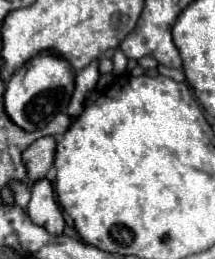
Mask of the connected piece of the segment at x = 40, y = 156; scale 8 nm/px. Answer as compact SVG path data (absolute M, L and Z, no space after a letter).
M41 137L23 151L23 163L27 167L27 177L31 185L47 177L47 171L53 165L53 157L55 157L53 137Z

